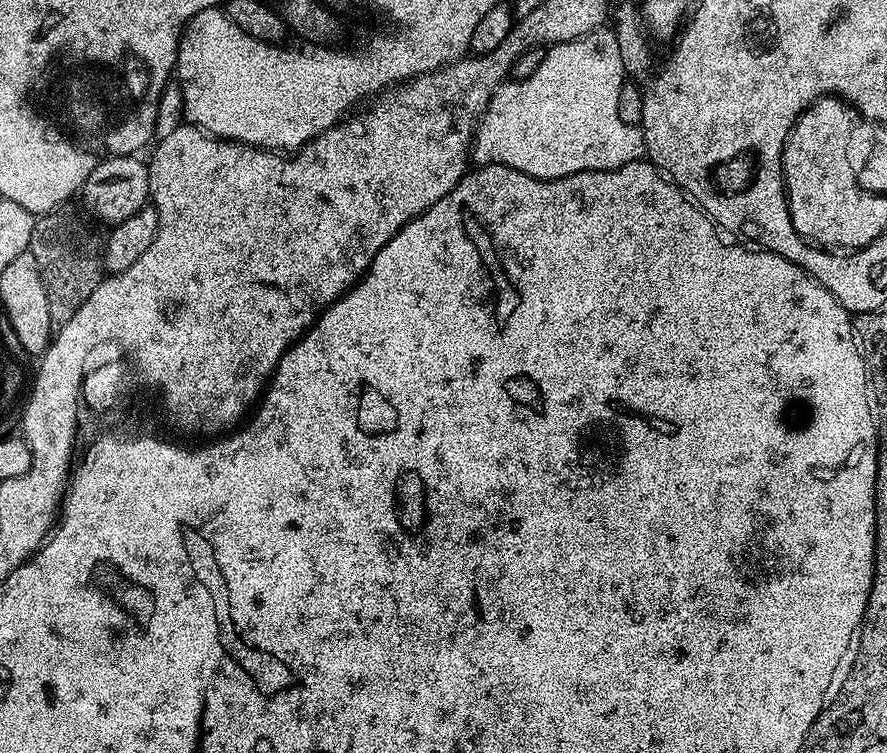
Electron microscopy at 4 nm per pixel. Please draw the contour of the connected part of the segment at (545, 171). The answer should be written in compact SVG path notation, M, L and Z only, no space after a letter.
M597 30L577 40L559 45L555 49L556 56L552 56L552 54L545 55L542 66L538 66L538 70L534 70L534 74L529 76L527 80L512 78L496 89L496 93L490 98L487 110L484 111L483 118L480 119L480 125L476 128L476 138L472 142L470 156L477 165L501 164L502 166L510 166L519 172L525 172L526 175L539 180L557 180L563 176L578 174L579 172L609 172L615 168L626 166L628 164L628 144L636 144L636 160L645 159L646 154L640 151L640 142L644 139L644 129L635 124L622 122L620 117L618 94L621 86L626 83L626 73L622 62L622 54L618 50L618 38L615 31L604 31Z

